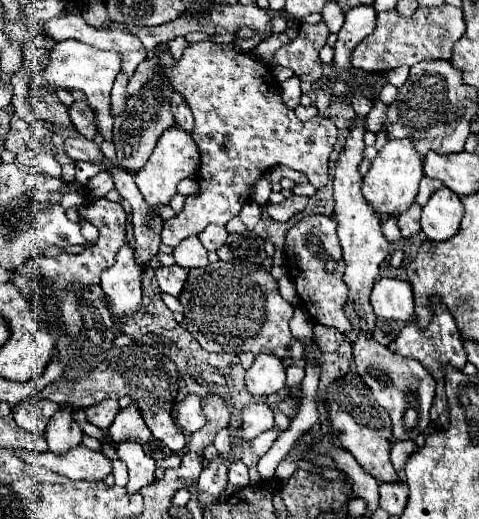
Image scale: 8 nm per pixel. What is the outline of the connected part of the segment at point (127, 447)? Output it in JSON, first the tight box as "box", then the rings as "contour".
{"box":[117,442,155,494],"contour":[[[121,442],[117,446],[117,454],[129,468],[129,494],[135,494],[143,486],[155,482],[155,460],[151,460],[137,442]]]}

